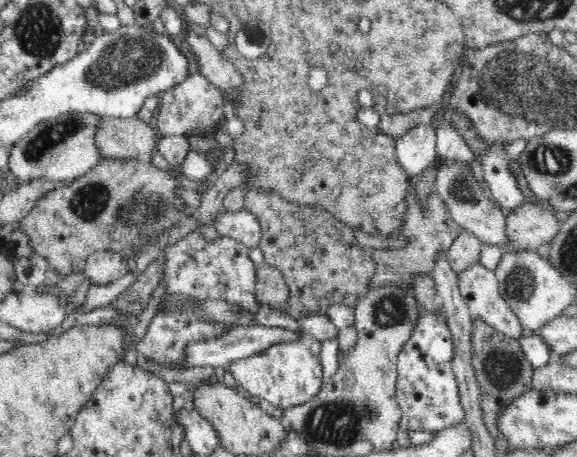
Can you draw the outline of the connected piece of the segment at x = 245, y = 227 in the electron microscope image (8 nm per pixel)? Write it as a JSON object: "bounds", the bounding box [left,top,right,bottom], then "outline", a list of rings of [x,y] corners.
{"bounds":[212,208,262,248],"outline":[[[243,208],[237,212],[227,212],[221,209],[212,219],[212,226],[220,233],[238,242],[244,243],[248,248],[260,245],[262,227],[255,214]]]}

